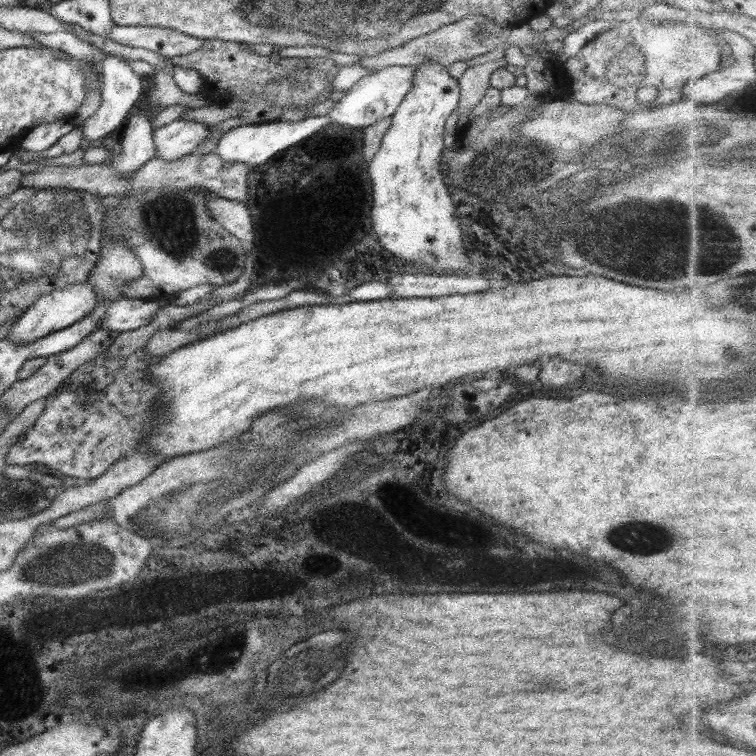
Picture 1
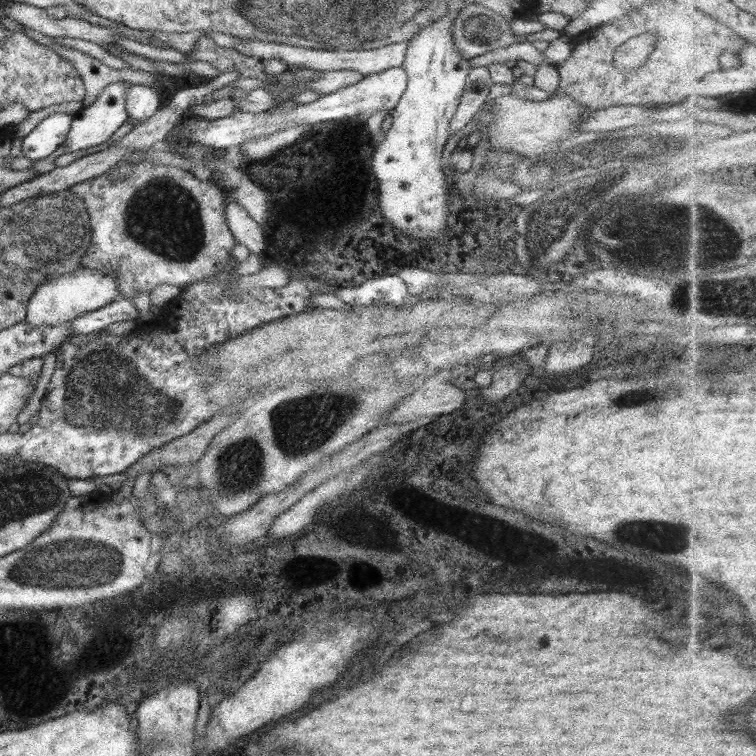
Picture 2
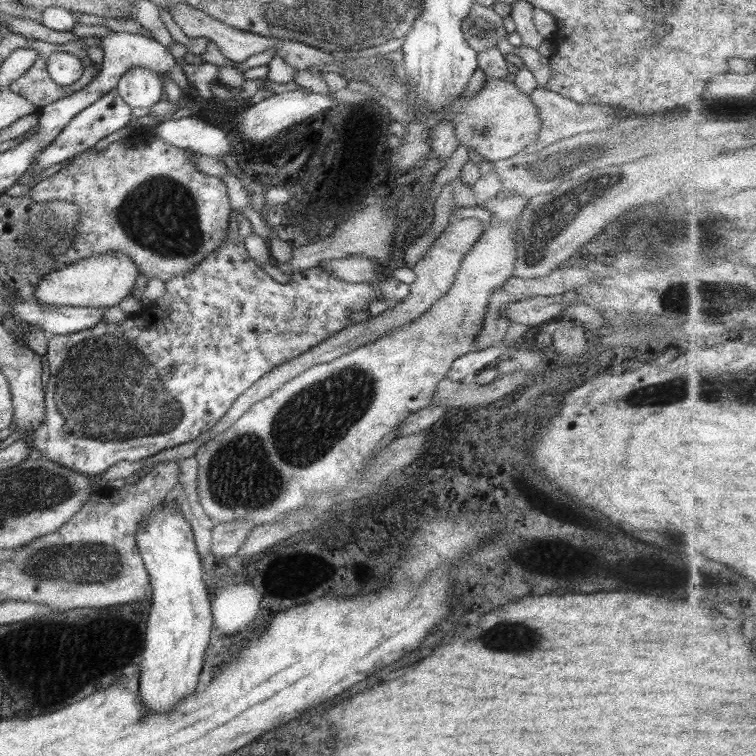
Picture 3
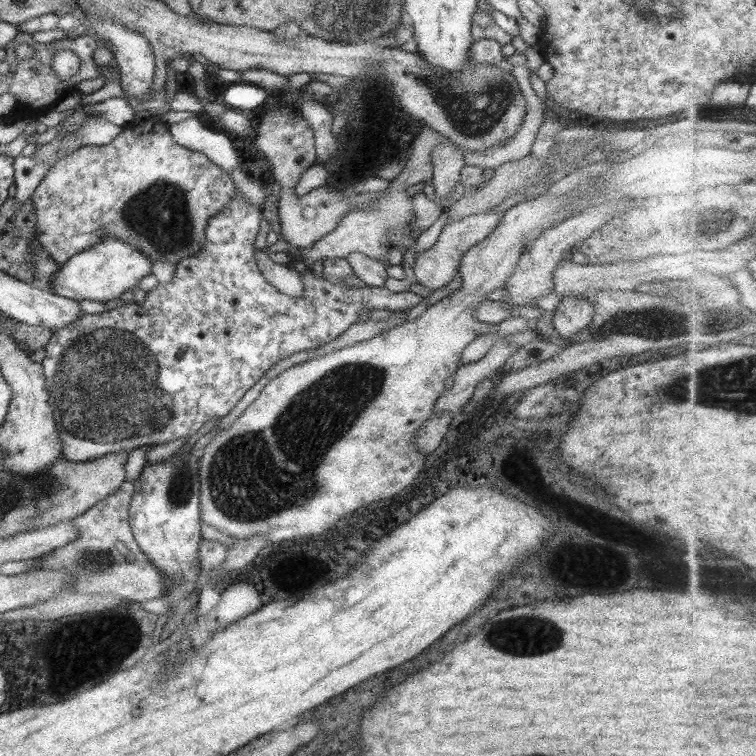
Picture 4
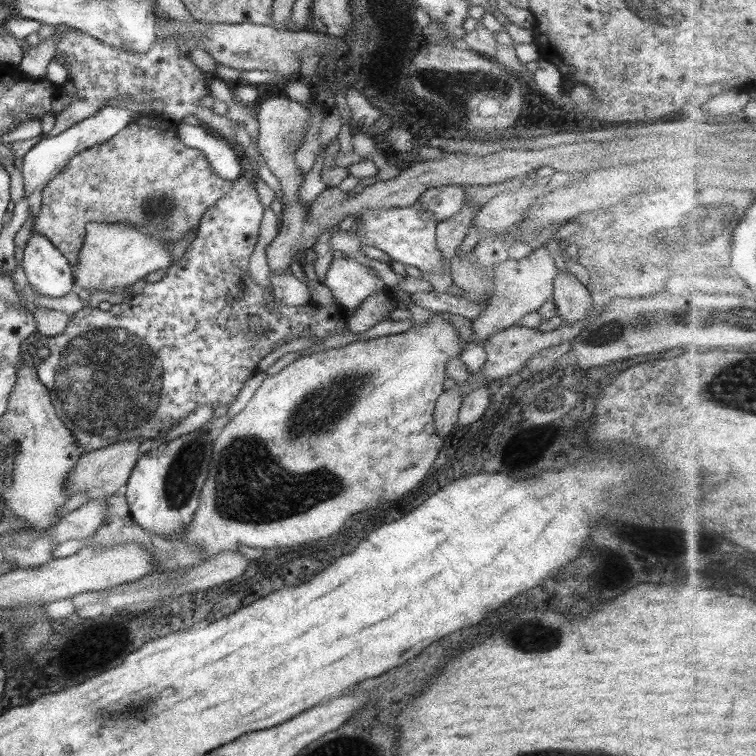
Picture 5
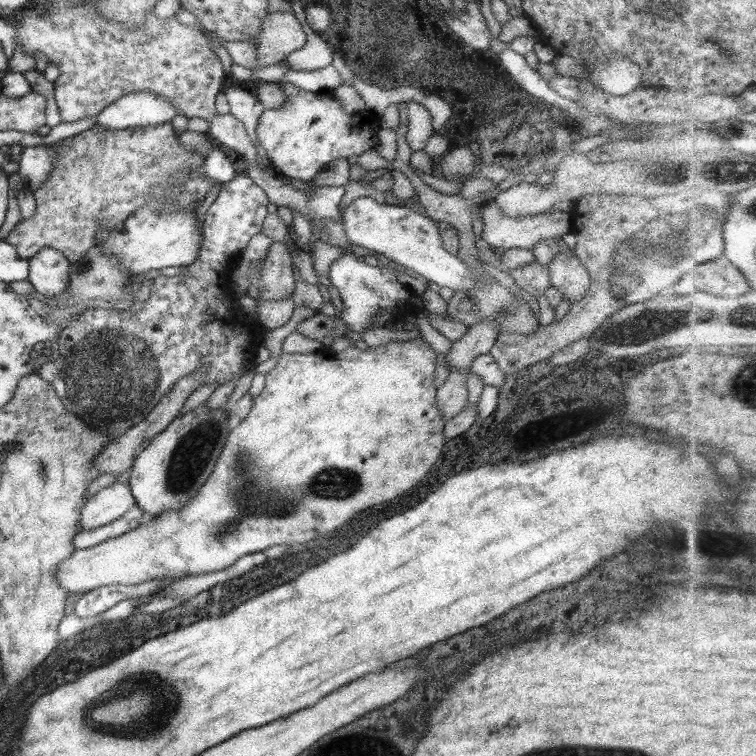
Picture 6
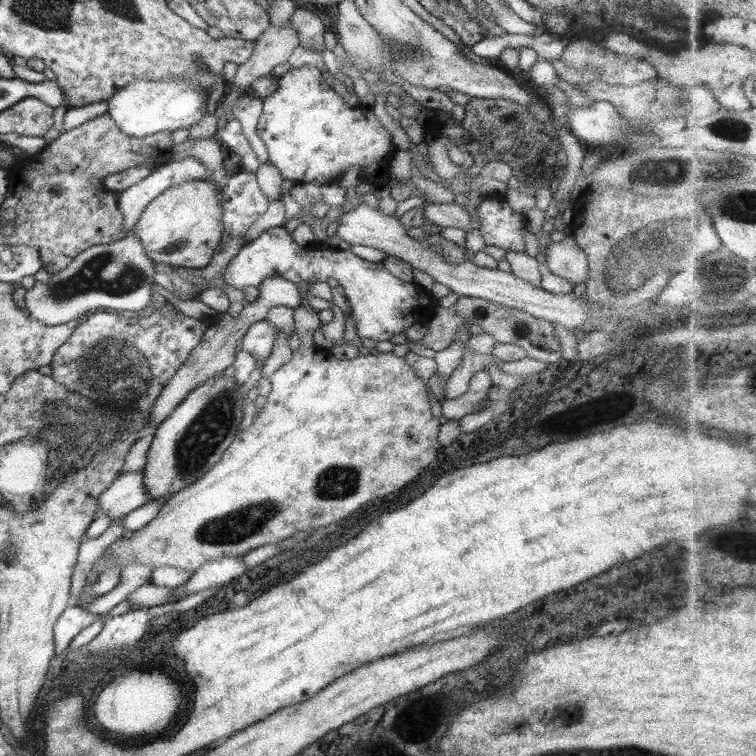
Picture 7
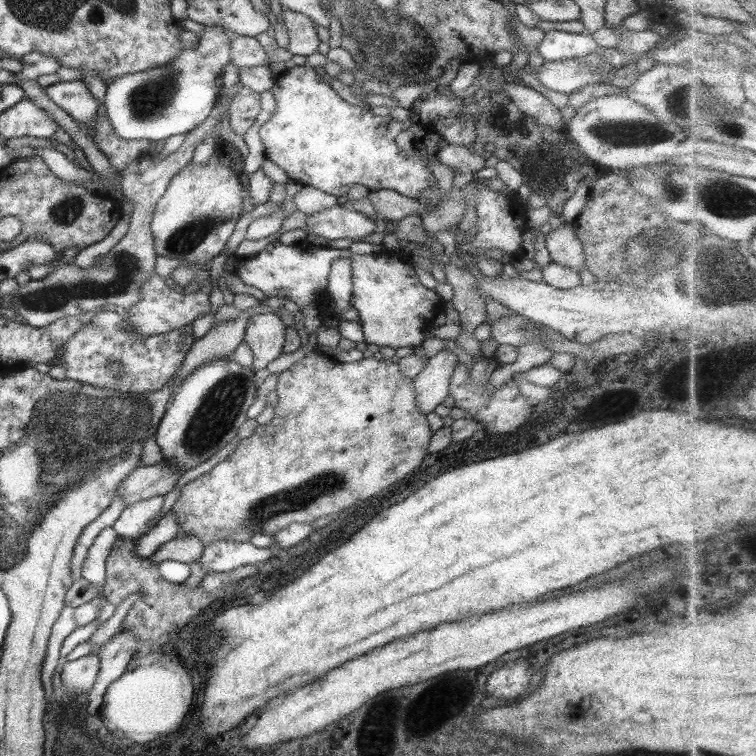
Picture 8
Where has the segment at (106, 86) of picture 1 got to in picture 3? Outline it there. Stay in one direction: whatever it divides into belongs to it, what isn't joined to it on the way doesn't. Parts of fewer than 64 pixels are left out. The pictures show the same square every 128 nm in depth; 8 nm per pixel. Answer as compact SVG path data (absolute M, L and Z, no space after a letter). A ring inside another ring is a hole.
M115 89L107 91L101 95L93 104L87 105L81 112L78 112L57 134L57 138L47 145L47 148L39 153L32 160L32 165L18 179L19 183L25 186L36 177L43 169L51 164L69 161L73 156L77 156L80 152L91 149L99 140L107 135L115 132L127 125L131 117L131 108L119 98L118 92ZM32 170L34 172L32 173ZM32 173L32 177L30 176ZM30 176L30 177L29 177Z

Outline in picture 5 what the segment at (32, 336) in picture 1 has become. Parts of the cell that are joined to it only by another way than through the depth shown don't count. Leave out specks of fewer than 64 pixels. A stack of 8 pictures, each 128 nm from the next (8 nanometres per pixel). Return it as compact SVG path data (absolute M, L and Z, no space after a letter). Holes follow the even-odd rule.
M89 222L85 227L83 244L78 250L76 263L72 268L74 284L77 290L89 290L90 293L105 292L112 288L131 287L137 280L170 265L168 244L162 240L150 238L130 226L130 224L103 224Z

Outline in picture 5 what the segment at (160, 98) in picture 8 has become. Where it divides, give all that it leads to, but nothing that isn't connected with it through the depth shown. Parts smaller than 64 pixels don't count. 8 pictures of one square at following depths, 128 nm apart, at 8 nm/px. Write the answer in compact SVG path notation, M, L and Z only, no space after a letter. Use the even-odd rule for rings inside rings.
M103 107L99 109L93 116L88 116L87 118L84 118L83 120L80 120L79 122L76 122L75 124L72 124L67 128L67 130L63 130L60 134L57 134L57 136L43 136L43 138L37 142L37 144L34 144L23 156L21 160L21 172L23 177L23 186L24 186L24 197L26 198L27 204L28 204L28 212L31 212L31 218L36 218L36 216L39 214L40 211L40 200L41 200L41 191L43 190L44 184L47 184L47 181L50 181L66 164L68 160L71 160L72 156L75 156L78 152L81 152L82 150L85 150L86 148L89 148L90 146L95 146L96 144L103 144L106 140L109 140L109 138L115 136L117 132L120 132L123 128L125 128L125 125L133 120L136 120L139 115L145 115L138 114L137 112L131 112L129 109L116 109L115 107Z

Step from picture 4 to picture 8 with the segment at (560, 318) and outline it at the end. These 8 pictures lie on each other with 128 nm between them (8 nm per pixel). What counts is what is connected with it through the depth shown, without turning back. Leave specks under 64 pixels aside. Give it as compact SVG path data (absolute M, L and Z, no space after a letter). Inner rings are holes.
M563 223L561 227L549 231L544 237L550 262L559 266L566 266L569 270L577 273L582 268L585 269L582 244L573 232L573 224Z

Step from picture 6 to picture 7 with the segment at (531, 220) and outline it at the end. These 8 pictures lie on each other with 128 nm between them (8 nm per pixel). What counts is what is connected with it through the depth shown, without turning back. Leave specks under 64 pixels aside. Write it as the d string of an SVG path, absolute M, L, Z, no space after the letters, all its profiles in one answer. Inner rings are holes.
M499 202L479 204L476 215L481 223L478 231L487 246L497 246L505 251L524 252L523 215L516 213L508 204L502 205Z

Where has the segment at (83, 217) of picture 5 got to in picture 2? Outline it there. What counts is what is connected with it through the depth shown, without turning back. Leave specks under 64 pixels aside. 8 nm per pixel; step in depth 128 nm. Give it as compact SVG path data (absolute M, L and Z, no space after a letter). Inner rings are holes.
M141 161L126 178L101 175L74 184L69 190L84 202L90 218L90 243L80 265L115 272L116 289L123 299L131 299L136 292L149 293L159 284L183 288L190 282L205 280L222 272L224 262L230 258L234 238L224 219L225 192L211 180L198 180L185 169Z

